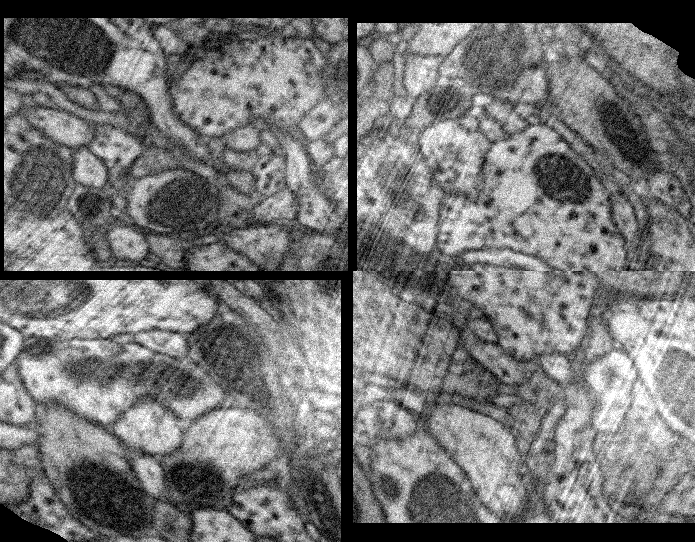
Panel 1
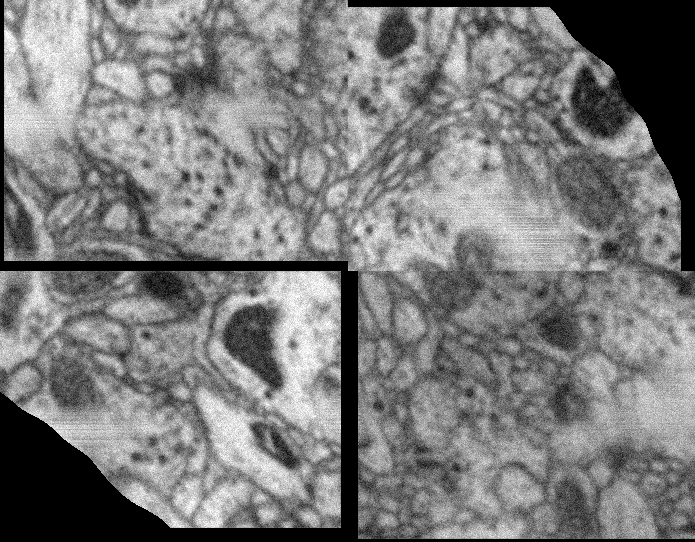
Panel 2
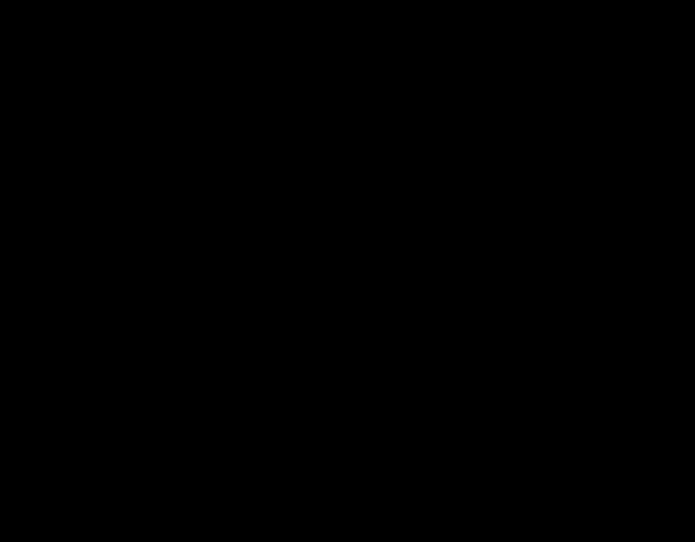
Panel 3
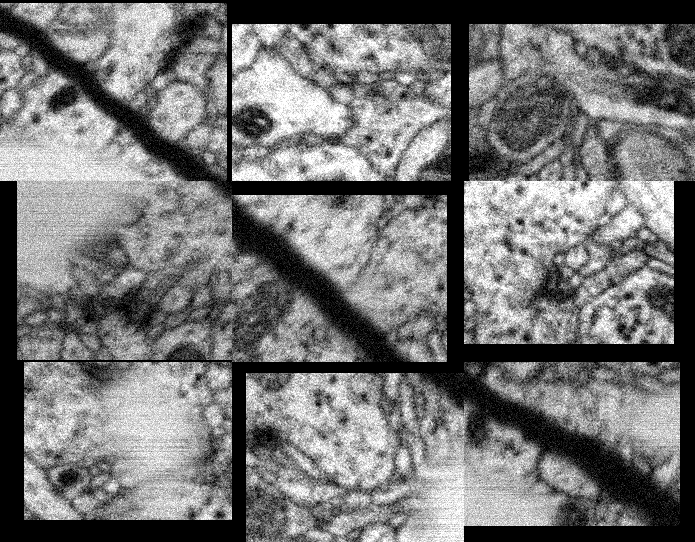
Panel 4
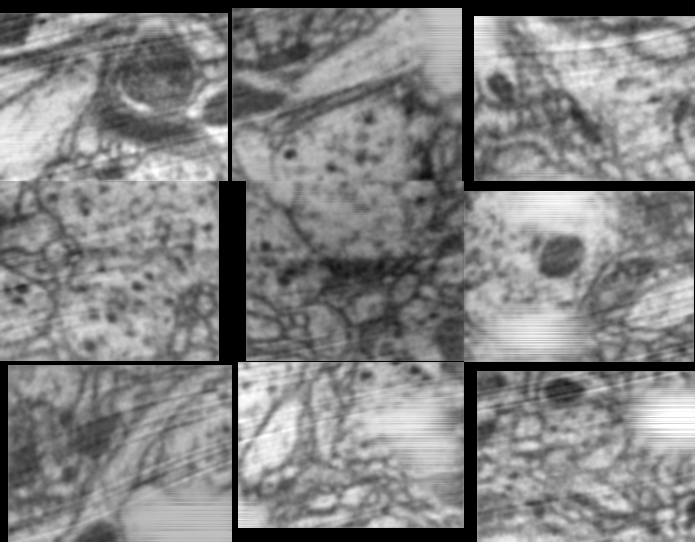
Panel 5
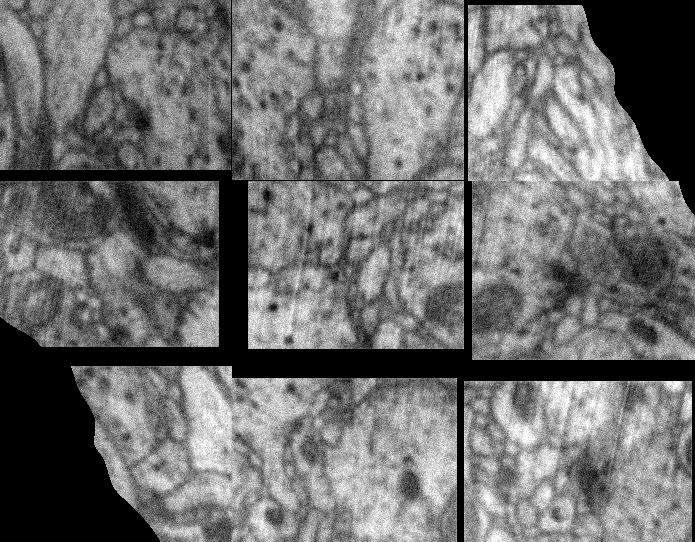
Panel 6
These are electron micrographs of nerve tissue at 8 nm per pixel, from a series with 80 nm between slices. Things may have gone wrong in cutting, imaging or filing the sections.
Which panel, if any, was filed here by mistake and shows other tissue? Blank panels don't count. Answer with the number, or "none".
1

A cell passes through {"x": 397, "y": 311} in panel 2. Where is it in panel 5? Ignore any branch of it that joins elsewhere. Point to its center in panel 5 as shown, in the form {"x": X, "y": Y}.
{"x": 450, "y": 270}

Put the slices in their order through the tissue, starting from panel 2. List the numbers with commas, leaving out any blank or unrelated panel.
2, 4, 6, 5

